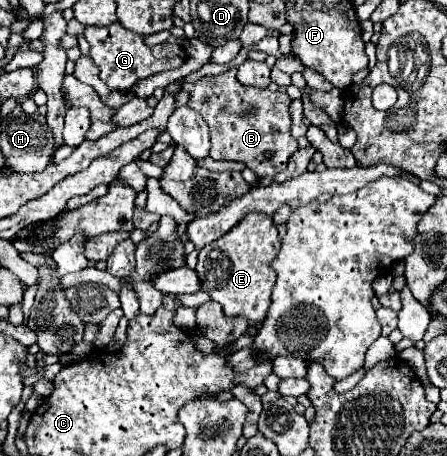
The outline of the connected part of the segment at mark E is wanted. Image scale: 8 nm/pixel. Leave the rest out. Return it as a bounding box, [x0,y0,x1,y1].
[195,212,281,324]

